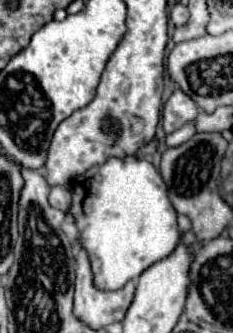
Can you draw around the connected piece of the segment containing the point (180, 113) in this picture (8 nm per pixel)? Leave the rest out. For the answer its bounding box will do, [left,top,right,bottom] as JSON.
[162,90,198,134]

